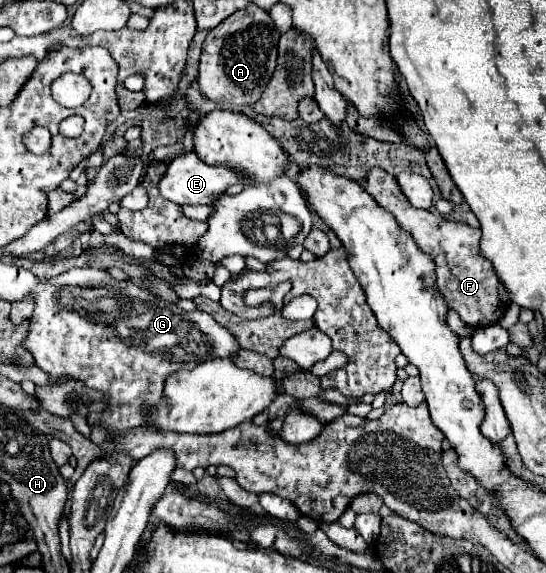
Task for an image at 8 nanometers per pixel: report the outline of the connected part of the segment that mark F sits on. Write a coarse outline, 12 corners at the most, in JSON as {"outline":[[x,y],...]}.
{"outline":[[383,169],[365,189],[437,263],[437,289],[473,329],[511,299],[481,229],[415,209]]}

